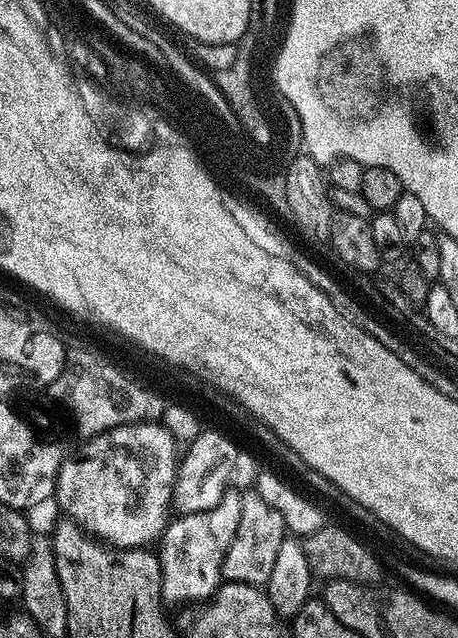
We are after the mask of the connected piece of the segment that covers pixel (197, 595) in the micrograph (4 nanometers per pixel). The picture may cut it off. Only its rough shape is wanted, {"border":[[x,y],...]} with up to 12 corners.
{"border":[[242,493],[167,524],[156,549],[167,606],[206,603],[240,527]]}

